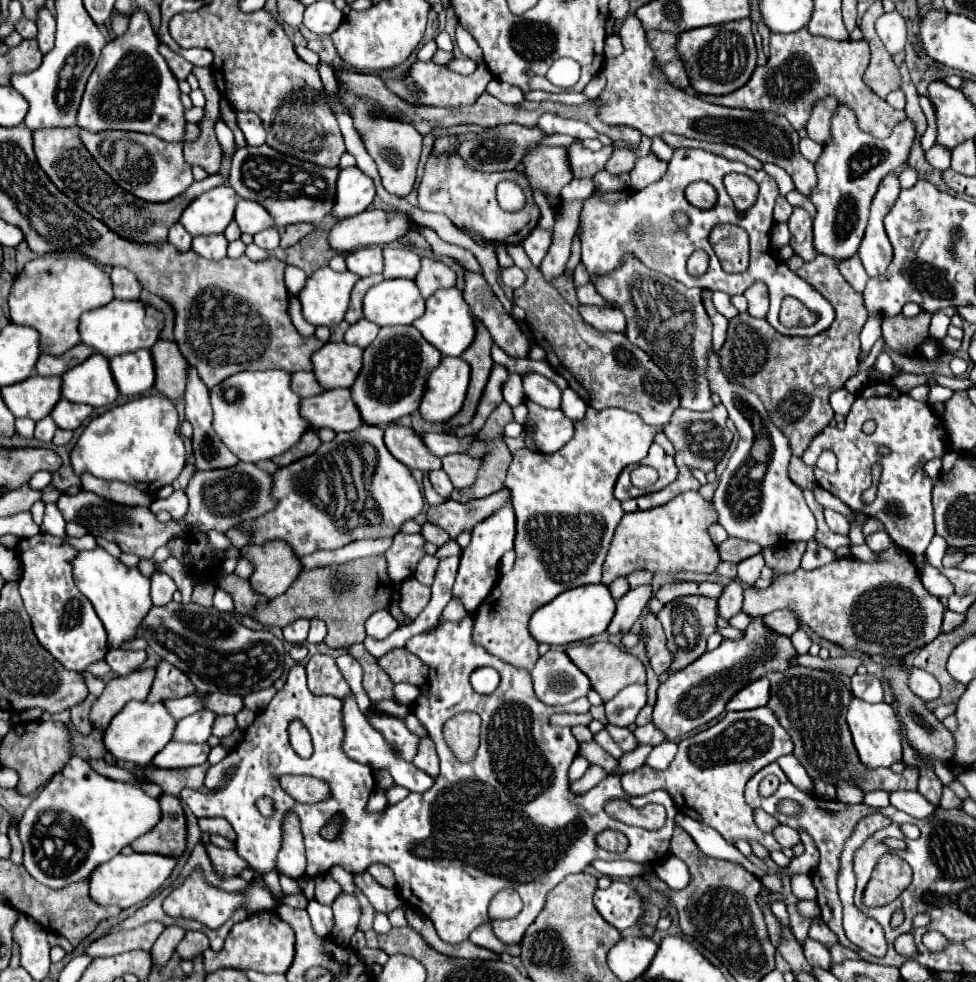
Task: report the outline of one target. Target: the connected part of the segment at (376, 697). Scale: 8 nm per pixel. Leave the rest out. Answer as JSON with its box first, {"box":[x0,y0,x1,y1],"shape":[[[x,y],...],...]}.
{"box":[348,645,394,701],"shape":[[[354,645],[348,649],[348,653],[362,665],[364,669],[364,689],[372,701],[382,701],[382,699],[392,699],[392,687],[394,683],[390,677],[378,667],[376,657],[372,657],[364,645]]]}

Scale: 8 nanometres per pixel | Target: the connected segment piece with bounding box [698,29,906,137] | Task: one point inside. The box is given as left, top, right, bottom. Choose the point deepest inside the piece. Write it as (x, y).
(801, 70)

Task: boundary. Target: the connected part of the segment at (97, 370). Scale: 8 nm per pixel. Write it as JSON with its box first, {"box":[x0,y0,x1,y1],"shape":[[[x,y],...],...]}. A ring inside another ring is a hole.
{"box":[62,353,118,407],"shape":[[[94,353],[78,367],[66,371],[66,375],[62,375],[62,397],[90,407],[112,405],[118,397],[118,389],[110,373],[108,359]]]}

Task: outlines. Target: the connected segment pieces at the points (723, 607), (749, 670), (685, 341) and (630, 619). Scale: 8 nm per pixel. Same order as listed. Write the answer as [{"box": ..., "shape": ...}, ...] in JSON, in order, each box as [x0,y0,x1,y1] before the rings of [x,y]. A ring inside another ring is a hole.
[{"box":[718,581,744,621],"shape":[[[734,581],[728,583],[726,591],[718,597],[718,613],[720,613],[720,617],[724,617],[728,621],[732,615],[740,613],[742,611],[742,599],[744,599],[742,587],[738,583],[734,583]]]},{"box":[652,617,796,741],"shape":[[[754,617],[754,623],[750,623],[750,627],[744,631],[744,639],[724,639],[718,649],[704,653],[682,671],[672,673],[668,681],[660,685],[652,723],[664,733],[666,741],[684,737],[692,729],[698,729],[718,717],[726,707],[726,699],[730,699],[730,695],[740,691],[746,683],[764,677],[770,671],[788,669],[788,659],[794,655],[796,651],[790,637],[772,635],[762,627],[762,617]]]},{"box":[592,255,714,411],"shape":[[[626,255],[624,265],[618,271],[606,275],[606,279],[592,279],[592,283],[602,297],[624,311],[626,337],[632,345],[644,349],[676,385],[680,405],[692,411],[710,411],[714,403],[706,369],[712,347],[712,323],[704,311],[700,289],[690,289],[652,271],[632,255]]]},{"box":[606,585,652,635],"shape":[[[640,585],[636,589],[630,589],[622,599],[616,601],[616,615],[614,615],[614,619],[606,631],[610,635],[628,633],[630,627],[640,619],[650,597],[652,597],[650,585]]]}]

